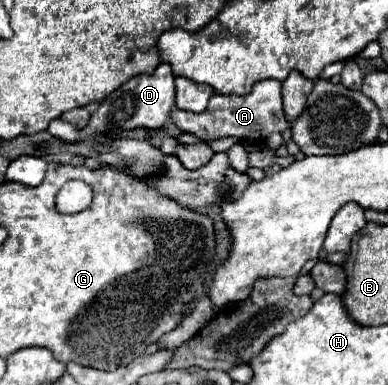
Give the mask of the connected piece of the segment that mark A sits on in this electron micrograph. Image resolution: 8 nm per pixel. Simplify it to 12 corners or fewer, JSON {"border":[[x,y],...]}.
{"border":[[281,82],[213,94],[171,122],[199,140],[265,140],[285,132]]}

